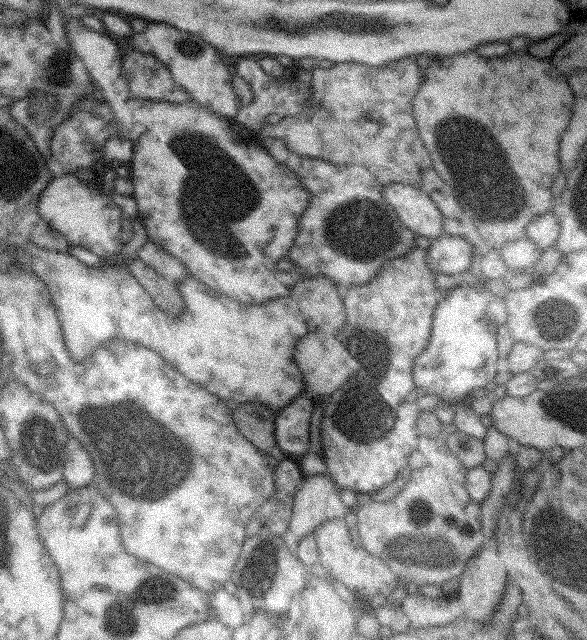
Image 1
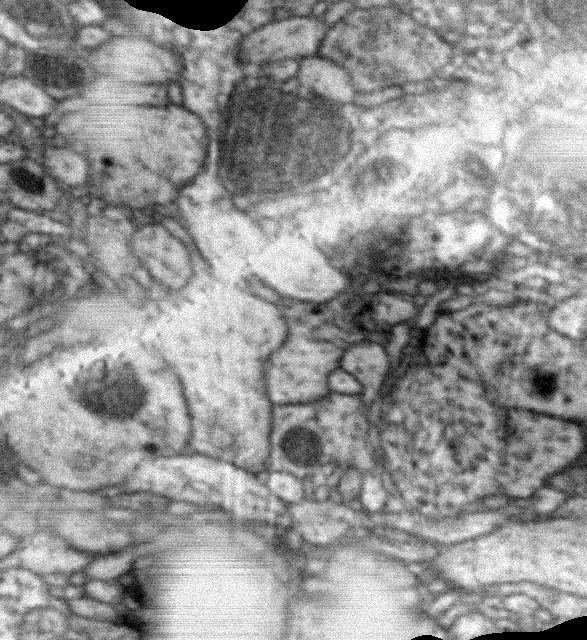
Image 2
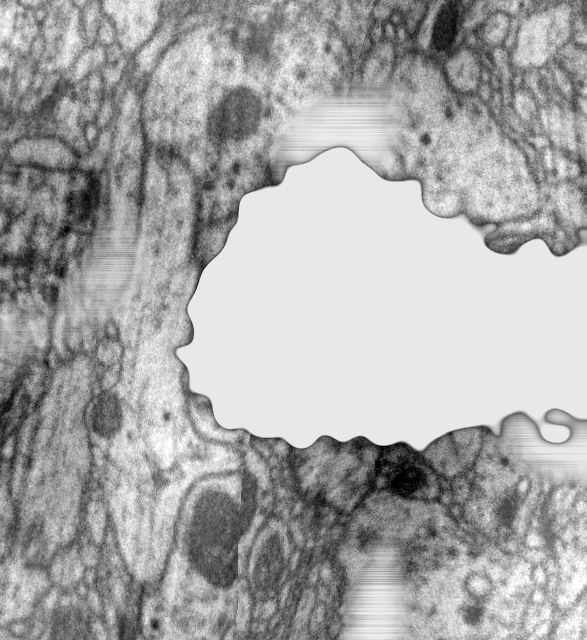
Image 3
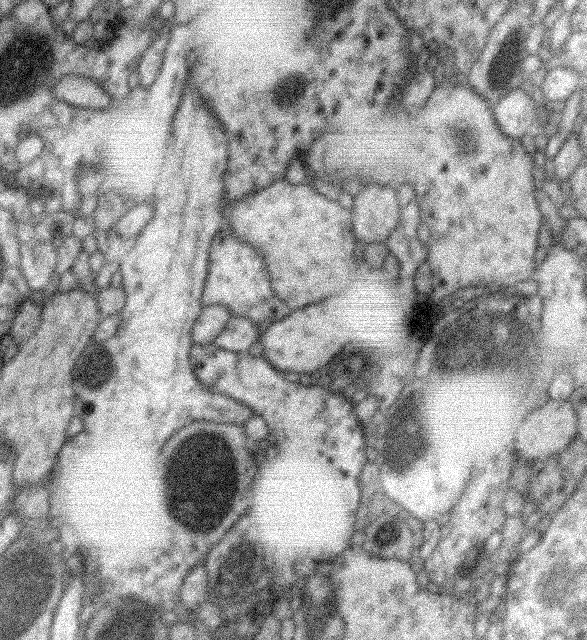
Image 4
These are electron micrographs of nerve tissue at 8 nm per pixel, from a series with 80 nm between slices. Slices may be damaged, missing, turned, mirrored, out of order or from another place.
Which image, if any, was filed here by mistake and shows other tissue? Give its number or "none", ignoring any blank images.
1

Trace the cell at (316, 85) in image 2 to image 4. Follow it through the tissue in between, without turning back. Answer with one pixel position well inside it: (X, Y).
(548, 432)

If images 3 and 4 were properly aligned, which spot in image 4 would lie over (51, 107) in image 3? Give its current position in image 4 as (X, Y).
(99, 50)

